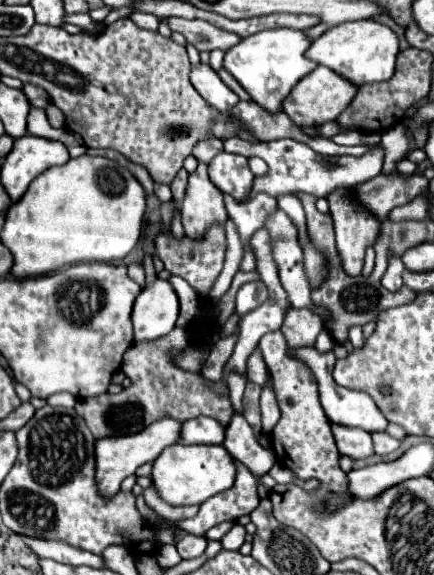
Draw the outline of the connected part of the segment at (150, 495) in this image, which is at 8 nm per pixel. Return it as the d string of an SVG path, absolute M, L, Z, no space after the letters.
M151 486L143 492L145 496L145 502L147 506L151 506L157 514L165 516L165 518L171 518L171 520L183 520L183 518L193 518L195 516L195 508L197 506L173 506L169 502L165 502L159 494L157 494L157 488Z

